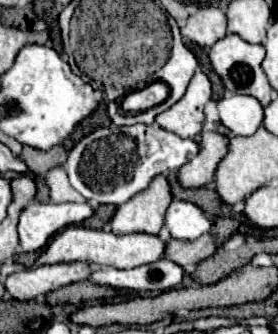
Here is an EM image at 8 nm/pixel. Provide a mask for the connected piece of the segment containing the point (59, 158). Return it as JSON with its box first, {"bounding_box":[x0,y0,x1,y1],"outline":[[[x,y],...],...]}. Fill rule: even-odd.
{"bounding_box":[19,145,67,175],"outline":[[[55,145],[49,151],[23,147],[23,153],[19,155],[19,159],[25,161],[29,171],[33,171],[35,175],[45,175],[49,169],[53,169],[57,165],[63,165],[65,163],[65,155],[67,155],[67,151],[61,145]]]}

